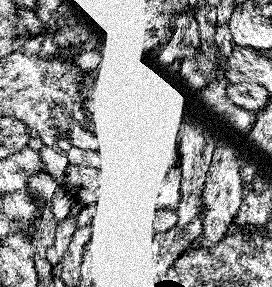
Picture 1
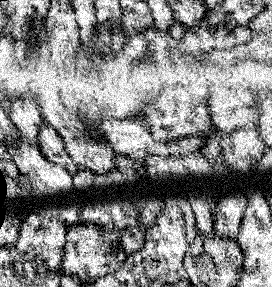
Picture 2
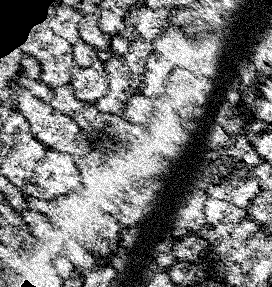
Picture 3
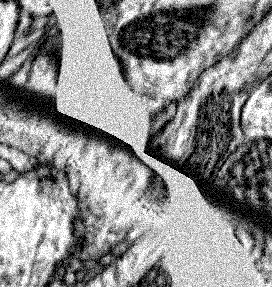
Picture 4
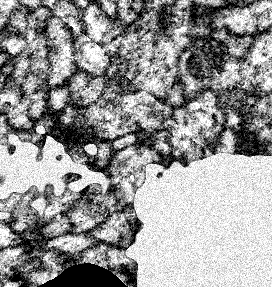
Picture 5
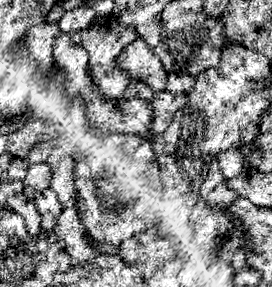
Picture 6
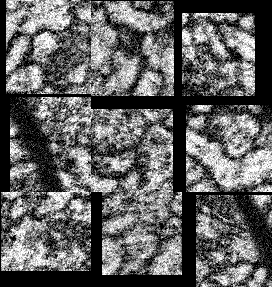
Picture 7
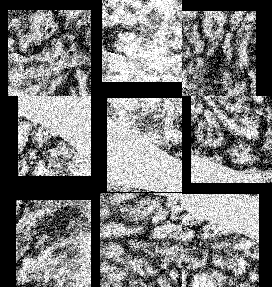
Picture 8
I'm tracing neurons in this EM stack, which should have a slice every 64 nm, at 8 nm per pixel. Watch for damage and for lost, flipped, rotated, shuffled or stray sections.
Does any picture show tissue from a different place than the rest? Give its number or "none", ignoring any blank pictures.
4

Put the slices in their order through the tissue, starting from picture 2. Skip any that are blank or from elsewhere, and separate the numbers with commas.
2, 8, 5, 3, 1, 7, 6

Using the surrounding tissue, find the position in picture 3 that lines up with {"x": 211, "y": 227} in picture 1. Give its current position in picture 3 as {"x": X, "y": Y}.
{"x": 40, "y": 110}

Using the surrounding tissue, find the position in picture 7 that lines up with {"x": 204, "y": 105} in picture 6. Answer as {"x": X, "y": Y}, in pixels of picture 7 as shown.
{"x": 37, "y": 241}

